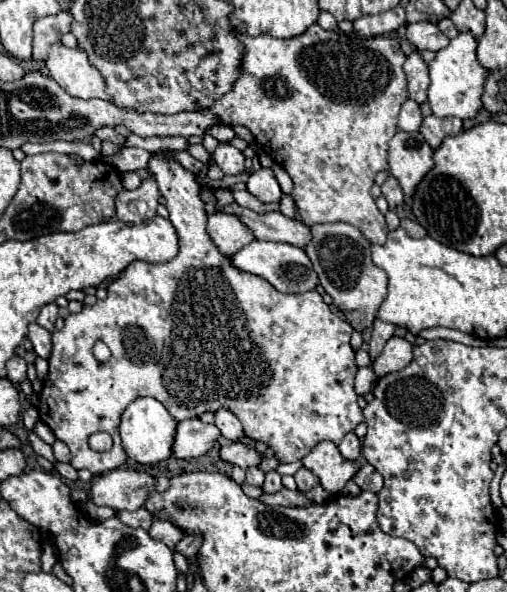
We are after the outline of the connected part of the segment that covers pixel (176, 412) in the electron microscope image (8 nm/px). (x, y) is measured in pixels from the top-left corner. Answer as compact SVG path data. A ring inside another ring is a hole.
M160 151L152 153L150 157L150 165L148 165L150 173L154 175L154 179L158 181L160 193L166 199L166 209L170 211L170 221L178 233L180 239L180 251L172 261L166 263L146 263L146 261L132 261L110 285L108 285L108 297L102 301L96 301L94 305L86 305L80 313L76 315L68 315L64 329L58 329L52 333L52 355L50 355L50 373L44 379L44 389L40 393L40 405L38 405L38 413L40 419L54 431L54 435L64 441L70 451L72 451L72 461L70 465L74 469L88 469L92 475L102 475L106 471L118 469L128 457L126 451L122 447L119 425L120 415L122 411L138 397L154 397L158 399L176 421L184 421L184 419L192 419L192 417L200 417L204 411L212 411L216 413L218 409L228 409L232 411L244 425L244 435L252 441L262 441L266 443L276 459L280 463L292 463L302 459L306 453L310 453L314 449L316 443L320 441L332 441L332 443L340 443L344 439L346 433L354 431L358 423L364 421L364 413L356 403L356 393L354 393L354 375L358 371L356 363L354 363L354 349L350 347L350 335L352 335L352 327L350 323L346 323L344 319L340 319L336 313L330 311L330 307L324 303L324 299L320 297L318 291L304 291L304 293L296 293L296 295L288 295L288 293L280 293L274 287L270 287L270 283L266 283L266 279L258 279L256 275L238 271L236 267L230 267L230 259L224 257L212 243L212 239L206 235L206 211L202 211L202 199L198 199L198 181L194 177L194 173L190 173L188 169L184 169L174 157L170 155L162 155ZM102 341L108 345L108 349L112 351L112 357L108 361L98 361L92 355L94 343ZM98 431L106 431L112 435L113 444L110 451L92 451L88 445L88 437L92 433Z

